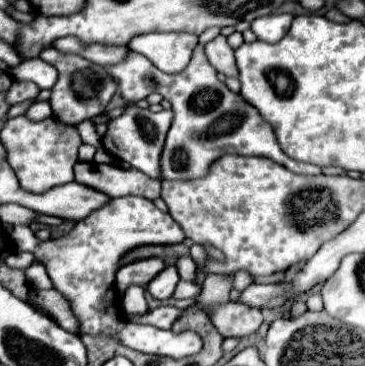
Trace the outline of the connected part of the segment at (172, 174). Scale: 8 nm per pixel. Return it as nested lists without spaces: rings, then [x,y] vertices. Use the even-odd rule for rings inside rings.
[[[199,44],[193,52],[189,66],[179,74],[165,74],[155,68],[143,54],[129,52],[123,62],[109,66],[109,74],[117,80],[119,96],[127,100],[143,100],[151,92],[161,94],[171,102],[175,118],[167,134],[165,150],[161,156],[161,170],[165,180],[195,180],[207,176],[211,164],[223,154],[241,154],[241,156],[269,156],[277,164],[285,166],[295,174],[321,174],[319,166],[297,162],[289,158],[277,144],[273,126],[259,116],[257,108],[245,102],[239,94],[233,94],[219,78],[217,70],[205,58],[203,46]]]

